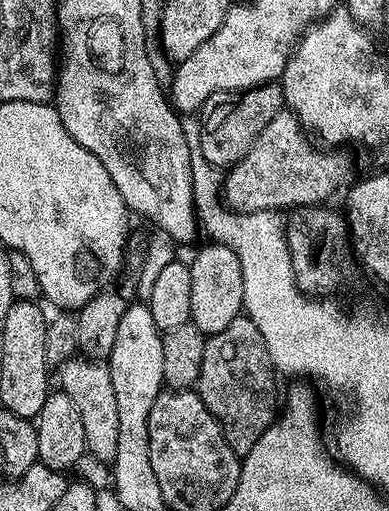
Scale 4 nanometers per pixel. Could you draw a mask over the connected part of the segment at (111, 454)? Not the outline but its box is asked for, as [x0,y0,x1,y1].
[57,356,121,464]

